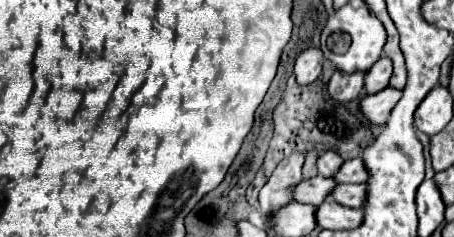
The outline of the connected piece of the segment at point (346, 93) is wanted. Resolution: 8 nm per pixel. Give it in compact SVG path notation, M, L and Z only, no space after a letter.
M335 70L335 74L329 80L329 96L333 96L339 102L351 102L361 94L363 84L365 84L365 72L347 74Z

